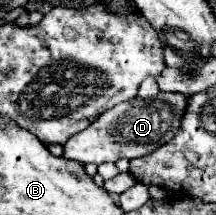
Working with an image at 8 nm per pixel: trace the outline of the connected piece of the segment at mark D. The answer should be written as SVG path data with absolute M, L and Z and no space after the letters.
M160 93L156 99L140 99L134 97L126 103L116 105L114 109L100 115L94 123L90 123L82 133L76 133L66 141L64 157L78 163L106 163L118 161L122 157L136 159L152 153L156 147L168 143L180 127L182 115L186 111L186 95L180 93Z

